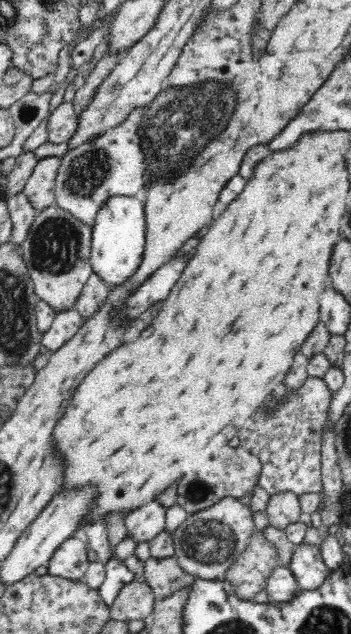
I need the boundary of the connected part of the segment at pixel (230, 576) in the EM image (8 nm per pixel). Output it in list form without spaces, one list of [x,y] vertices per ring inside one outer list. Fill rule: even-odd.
[[[255,531],[245,552],[226,571],[227,580],[237,597],[253,600],[265,589],[271,572],[280,565],[276,548],[265,538],[261,531]]]

